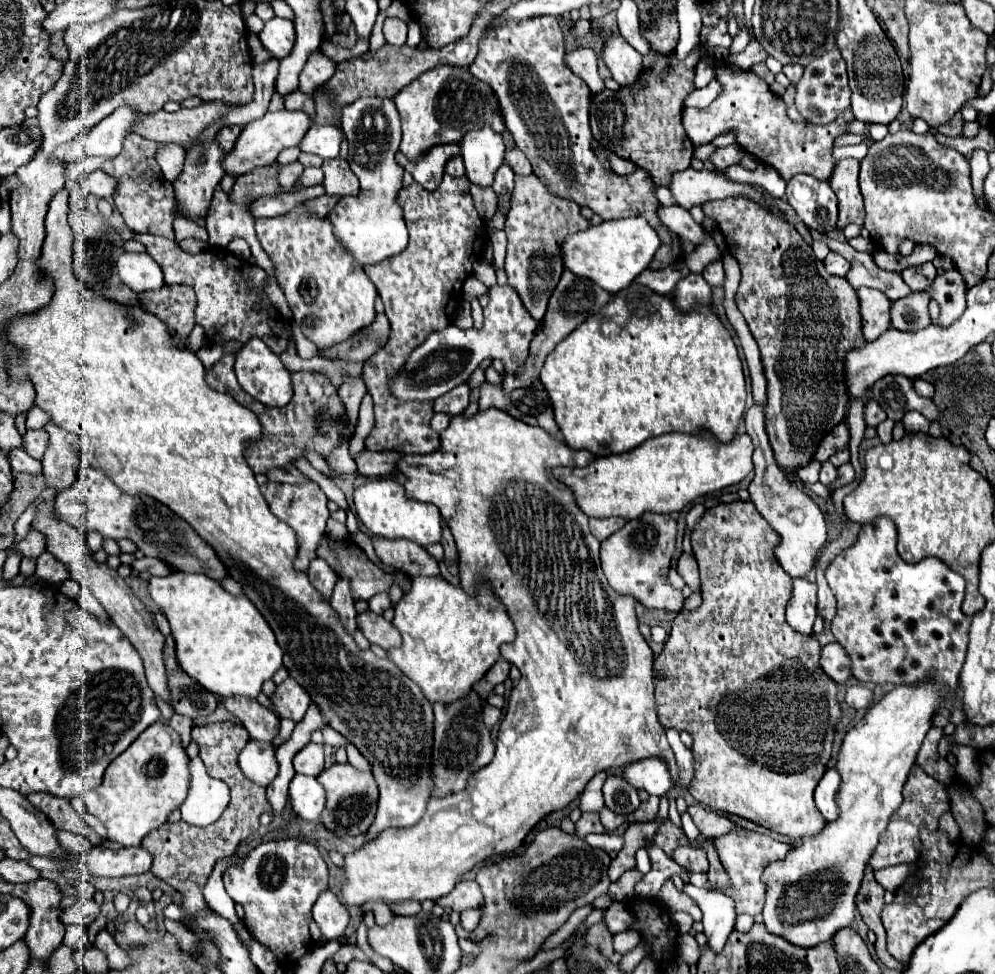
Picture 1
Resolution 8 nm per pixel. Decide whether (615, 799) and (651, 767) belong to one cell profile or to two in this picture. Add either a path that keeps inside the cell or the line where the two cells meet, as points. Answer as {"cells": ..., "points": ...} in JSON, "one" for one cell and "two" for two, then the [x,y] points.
{"cells":"two","points":[[622,770],[625,781],[630,782],[630,784],[632,784],[632,786],[634,786],[634,788],[636,788],[636,790],[638,791]]}

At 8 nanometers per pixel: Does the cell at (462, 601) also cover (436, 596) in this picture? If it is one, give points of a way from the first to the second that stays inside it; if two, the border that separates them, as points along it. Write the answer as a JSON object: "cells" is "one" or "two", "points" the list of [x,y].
{"cells":"one","points":[[442,591]]}

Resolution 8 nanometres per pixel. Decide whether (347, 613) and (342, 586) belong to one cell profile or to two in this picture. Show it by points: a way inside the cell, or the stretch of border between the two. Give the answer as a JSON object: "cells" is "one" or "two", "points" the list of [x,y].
{"cells":"one","points":[[348,600]]}

